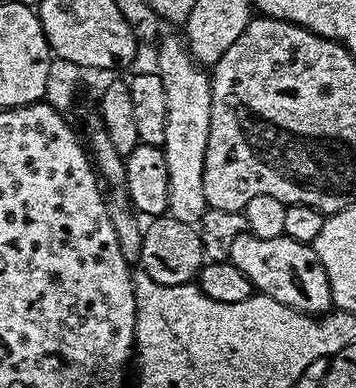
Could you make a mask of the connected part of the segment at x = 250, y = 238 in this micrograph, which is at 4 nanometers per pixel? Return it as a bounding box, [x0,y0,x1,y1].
[227,231,333,317]

